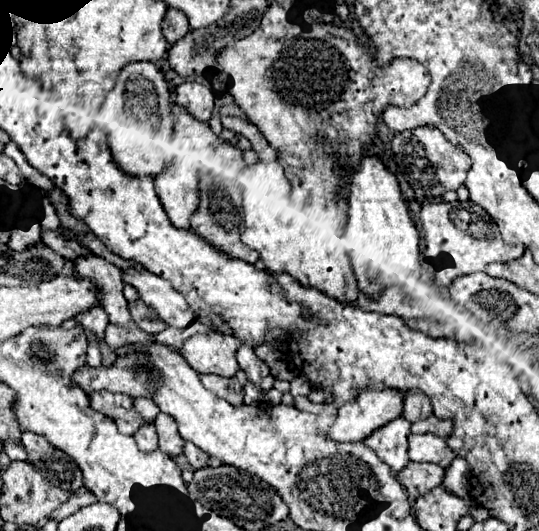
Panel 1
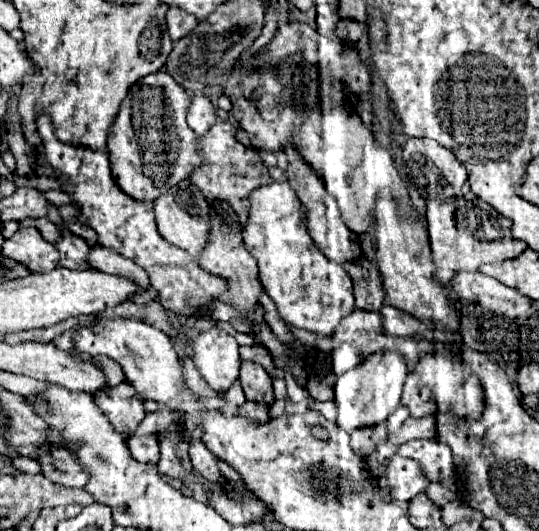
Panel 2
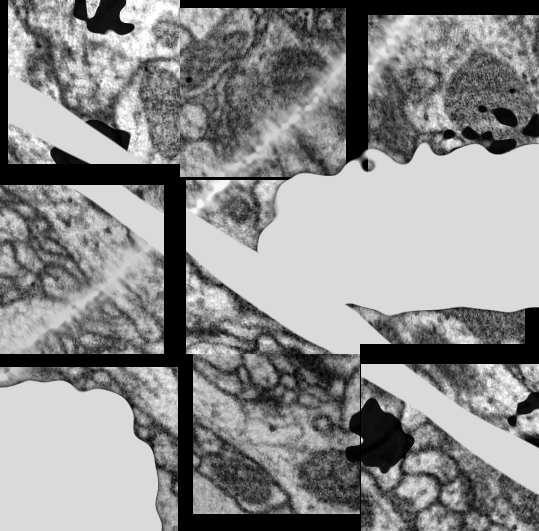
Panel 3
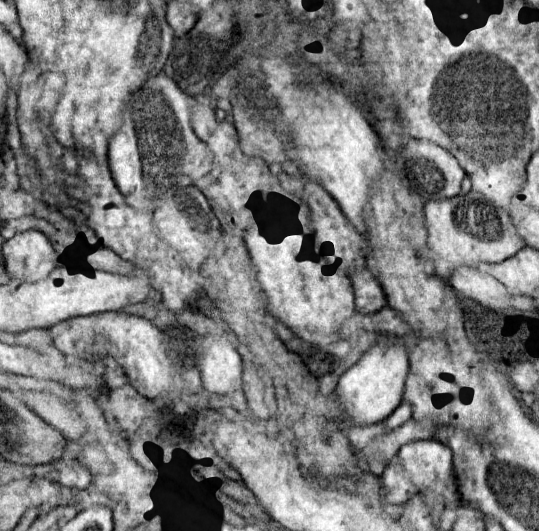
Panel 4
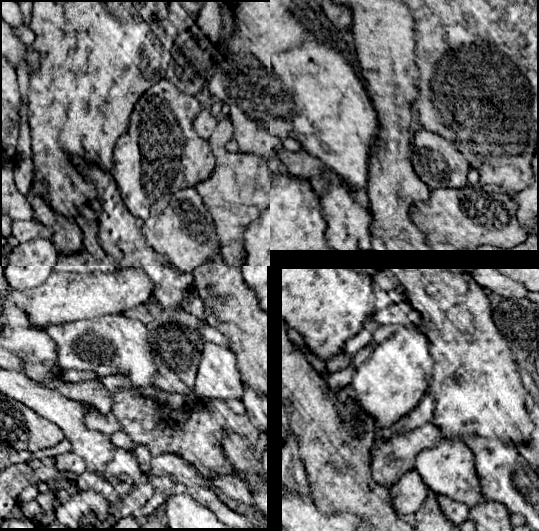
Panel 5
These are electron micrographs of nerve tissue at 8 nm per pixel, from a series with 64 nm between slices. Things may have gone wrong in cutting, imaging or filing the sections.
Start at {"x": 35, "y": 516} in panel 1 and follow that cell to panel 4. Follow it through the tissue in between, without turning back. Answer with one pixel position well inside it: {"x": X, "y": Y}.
{"x": 1, "y": 511}

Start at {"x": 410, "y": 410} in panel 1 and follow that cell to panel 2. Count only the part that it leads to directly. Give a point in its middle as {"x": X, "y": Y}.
{"x": 441, "y": 382}

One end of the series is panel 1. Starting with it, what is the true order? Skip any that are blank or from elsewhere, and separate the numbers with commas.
1, 3, 2, 4, 5

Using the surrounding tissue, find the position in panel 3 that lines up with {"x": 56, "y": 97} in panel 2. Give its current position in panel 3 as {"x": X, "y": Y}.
{"x": 61, "y": 64}

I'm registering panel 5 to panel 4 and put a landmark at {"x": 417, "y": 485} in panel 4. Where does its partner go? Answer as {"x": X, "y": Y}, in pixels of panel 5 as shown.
{"x": 437, "y": 489}

